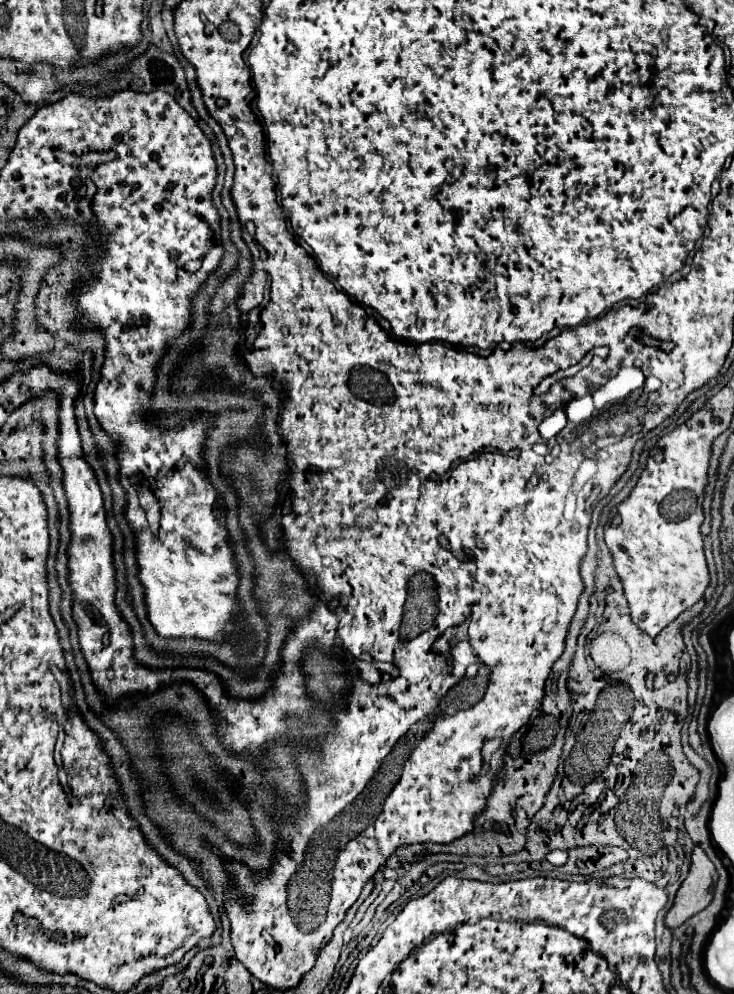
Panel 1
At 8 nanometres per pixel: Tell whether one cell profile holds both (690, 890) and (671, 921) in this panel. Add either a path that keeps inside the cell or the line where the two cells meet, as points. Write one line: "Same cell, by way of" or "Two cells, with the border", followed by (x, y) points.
Same cell, by way of (687, 908)

